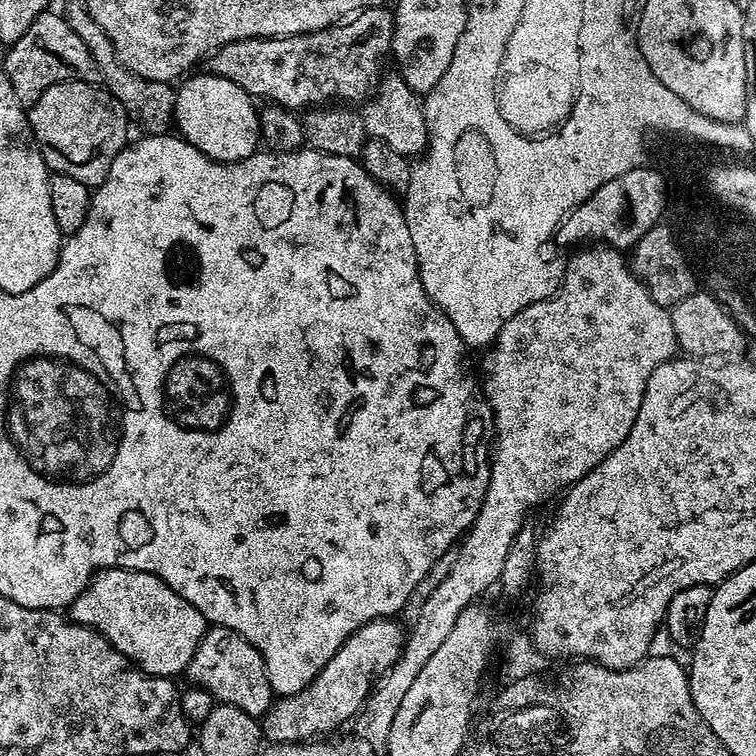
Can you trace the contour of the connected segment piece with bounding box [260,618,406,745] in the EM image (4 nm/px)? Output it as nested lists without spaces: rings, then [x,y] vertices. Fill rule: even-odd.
[[[381,618],[362,625],[353,636],[346,638],[346,642],[340,647],[338,654],[334,654],[334,658],[330,658],[330,662],[326,662],[323,670],[302,691],[293,696],[281,696],[273,699],[270,710],[260,720],[263,739],[269,745],[303,744],[315,741],[317,738],[327,737],[324,736],[327,732],[332,732],[335,728],[342,727],[347,720],[349,723],[356,713],[363,708],[365,700],[373,690],[374,681],[383,677],[388,669],[394,666],[394,662],[401,654],[406,632],[403,627],[400,629],[395,624],[396,622],[392,618]]]

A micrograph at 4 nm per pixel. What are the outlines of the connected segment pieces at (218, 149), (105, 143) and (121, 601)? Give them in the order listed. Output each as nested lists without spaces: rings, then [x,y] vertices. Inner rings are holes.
[[[207,70],[201,72],[201,76],[189,75],[179,85],[181,88],[175,89],[176,101],[172,111],[175,131],[190,146],[224,164],[253,156],[262,144],[257,101],[242,90],[242,86],[230,82],[230,78],[216,76]]]
[[[77,80],[58,82],[50,86],[50,90],[46,90],[46,94],[38,98],[38,102],[31,104],[27,114],[36,145],[40,147],[49,173],[78,178],[78,182],[82,182],[90,190],[99,188],[106,174],[110,174],[110,162],[118,158],[118,154],[130,140],[130,135],[128,136],[130,121],[122,102],[118,102],[118,98],[114,98],[114,94],[110,94],[108,89],[100,84]]]
[[[104,568],[102,571],[97,572],[89,580],[86,590],[82,590],[82,594],[78,594],[76,601],[70,605],[70,618],[75,624],[81,624],[82,626],[91,628],[93,632],[101,632],[129,662],[135,665],[135,667],[142,669],[146,674],[150,674],[151,676],[166,676],[169,678],[176,678],[179,672],[181,675],[187,669],[188,663],[194,658],[194,654],[198,650],[202,638],[208,633],[210,627],[208,619],[193,604],[186,602],[186,598],[182,598],[179,592],[170,590],[170,586],[166,586],[166,582],[162,582],[162,578],[158,578],[149,572],[139,572],[133,568]]]

